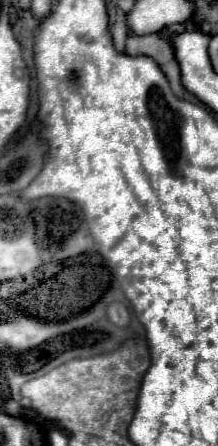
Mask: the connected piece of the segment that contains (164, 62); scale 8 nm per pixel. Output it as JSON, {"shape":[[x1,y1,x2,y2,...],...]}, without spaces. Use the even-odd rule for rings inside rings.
{"shape":[[175,23,175,25,167,25,165,29,157,31,157,33,151,33,151,35,135,35,135,33,127,33,127,47,125,51,129,55,149,55,153,57,161,69,165,71,167,79,171,81,171,75,177,75,179,67,177,67,177,61,175,61,175,49,173,49,173,43,169,41,169,33,181,33,181,31,187,31,183,23]]}

